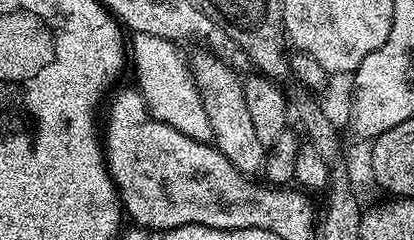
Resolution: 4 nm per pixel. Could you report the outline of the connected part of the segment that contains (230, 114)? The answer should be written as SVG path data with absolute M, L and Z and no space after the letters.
M205 50L195 52L198 53L194 57L191 55L188 63L190 71L194 73L194 81L198 86L198 91L202 93L202 101L206 107L208 120L212 122L213 143L226 155L228 162L232 162L232 166L239 168L245 176L257 177L257 172L259 175L265 169L268 148L267 145L260 142L260 138L256 138L256 129L252 126L252 118L248 114L248 106L244 106L243 81L240 79L239 73L231 68L229 64L225 64L219 56L212 56Z

